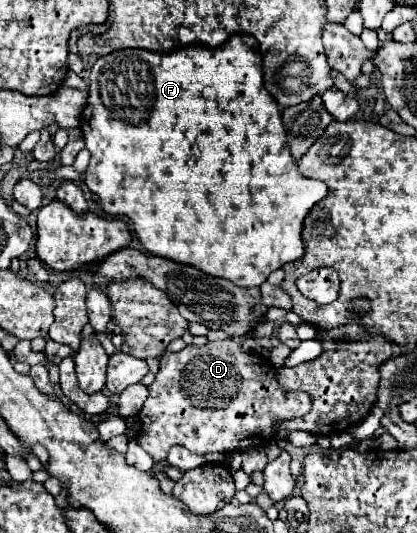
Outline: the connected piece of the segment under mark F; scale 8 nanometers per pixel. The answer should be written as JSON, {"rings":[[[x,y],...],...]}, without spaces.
{"rings":[[[240,34],[240,36],[232,36],[226,44],[218,48],[188,46],[188,48],[174,50],[172,54],[152,54],[146,50],[120,50],[116,54],[98,58],[90,70],[88,104],[82,112],[80,128],[86,142],[86,150],[92,156],[90,166],[84,172],[84,182],[88,190],[100,198],[98,200],[100,208],[106,214],[128,216],[132,220],[138,240],[150,254],[180,264],[196,266],[204,274],[226,278],[242,288],[260,286],[270,276],[270,272],[282,268],[288,262],[296,262],[304,256],[304,240],[302,240],[304,218],[328,194],[328,188],[320,180],[304,178],[298,172],[296,162],[292,162],[292,156],[288,154],[288,142],[280,122],[280,106],[276,106],[276,102],[272,102],[272,96],[264,90],[262,56],[256,48],[254,38]]]}

